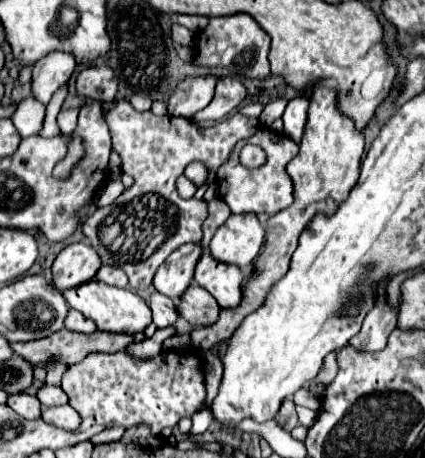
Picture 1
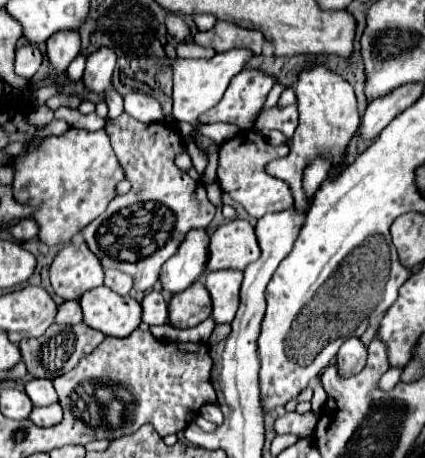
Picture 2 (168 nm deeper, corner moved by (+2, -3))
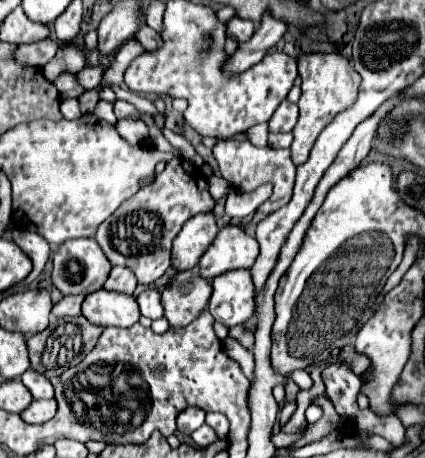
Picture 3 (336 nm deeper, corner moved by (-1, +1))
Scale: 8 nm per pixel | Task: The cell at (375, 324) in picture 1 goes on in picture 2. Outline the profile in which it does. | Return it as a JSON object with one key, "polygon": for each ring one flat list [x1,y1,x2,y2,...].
{"polygon":[[352,336,352,340,346,340,342,344,336,356,336,366,340,368,342,376,352,376,364,368,366,356,368,356,368,346,358,336]]}

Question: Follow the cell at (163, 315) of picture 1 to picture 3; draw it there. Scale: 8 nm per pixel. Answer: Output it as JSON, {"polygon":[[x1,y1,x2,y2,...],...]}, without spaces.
{"polygon":[[153,288,143,290,137,296,137,304,139,304,139,312,141,316,147,316,151,320,155,318,163,318,163,306,161,306,161,294]]}

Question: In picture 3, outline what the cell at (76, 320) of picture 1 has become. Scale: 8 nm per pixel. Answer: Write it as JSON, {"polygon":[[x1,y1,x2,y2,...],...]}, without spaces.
{"polygon":[[63,296,61,302,53,306,53,316,79,316,83,298,85,296]]}

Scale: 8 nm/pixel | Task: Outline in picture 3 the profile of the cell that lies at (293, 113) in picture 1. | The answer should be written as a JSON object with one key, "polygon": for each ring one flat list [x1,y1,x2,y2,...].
{"polygon":[[285,100,271,116,269,132,291,132,293,126,297,124,297,116,299,116,297,104,291,104,289,100]]}

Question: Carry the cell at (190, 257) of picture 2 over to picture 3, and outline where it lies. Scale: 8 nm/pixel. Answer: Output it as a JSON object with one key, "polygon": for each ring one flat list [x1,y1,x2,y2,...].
{"polygon":[[203,212,199,216,193,216,183,224,179,236,173,244,173,266,177,270,191,270,197,266,203,252,211,246,215,240,219,228,215,222,213,212]]}

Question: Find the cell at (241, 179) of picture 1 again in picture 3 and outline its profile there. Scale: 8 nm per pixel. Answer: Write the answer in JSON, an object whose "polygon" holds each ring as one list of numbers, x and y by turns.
{"polygon":[[219,140,217,146,213,148,213,156,219,162,221,176,231,182,235,190,241,192,253,192,261,184,273,184,273,194,271,198,261,204,259,212,271,214,277,208,285,206,291,200,293,194,293,182,295,182,295,164,291,162,289,150,275,150,275,148,255,148,249,140]]}

